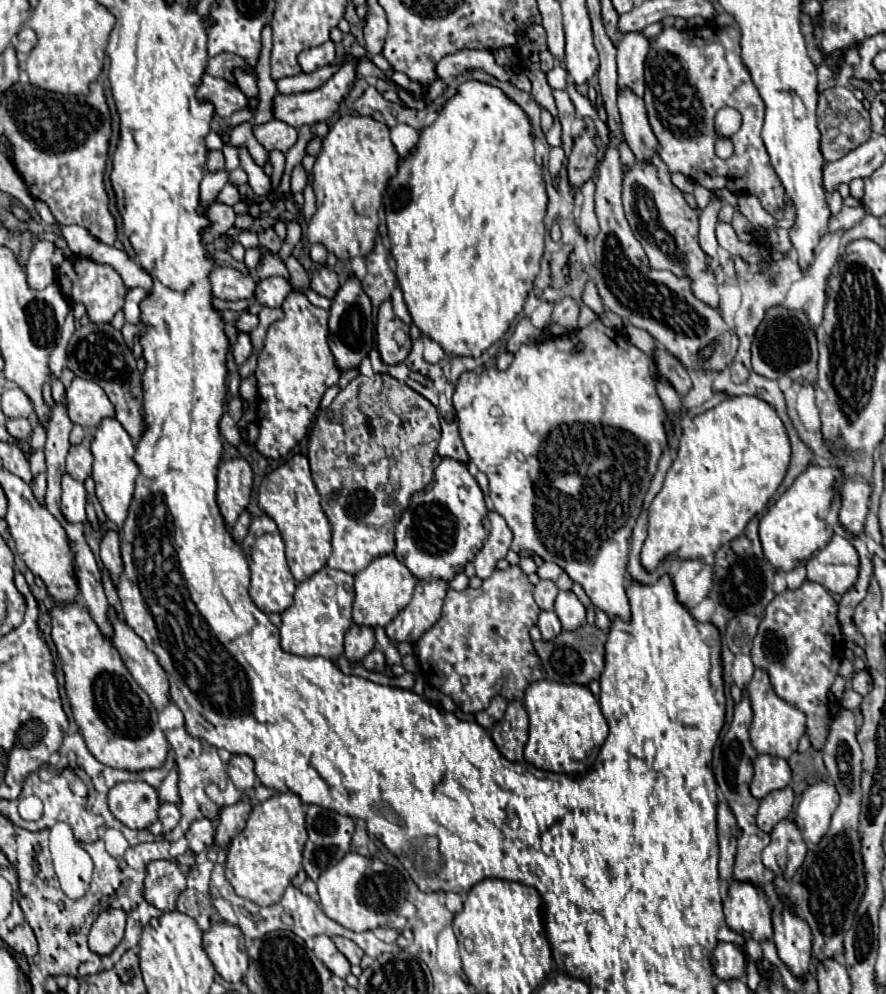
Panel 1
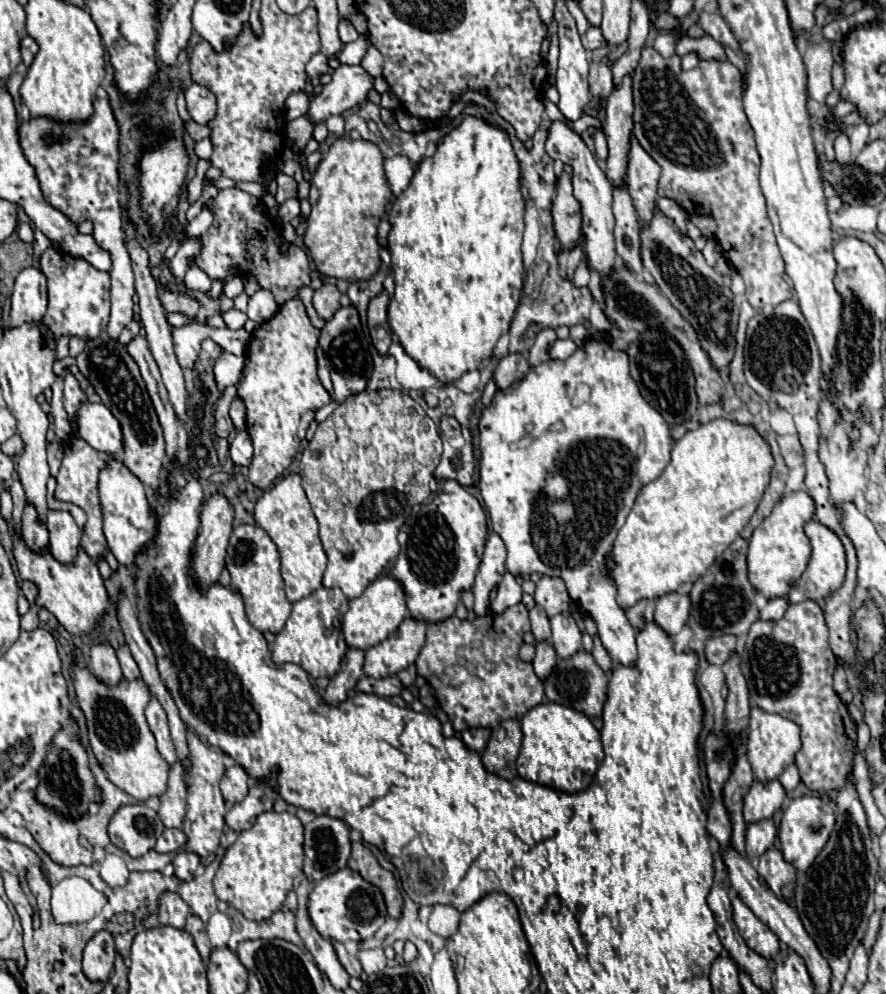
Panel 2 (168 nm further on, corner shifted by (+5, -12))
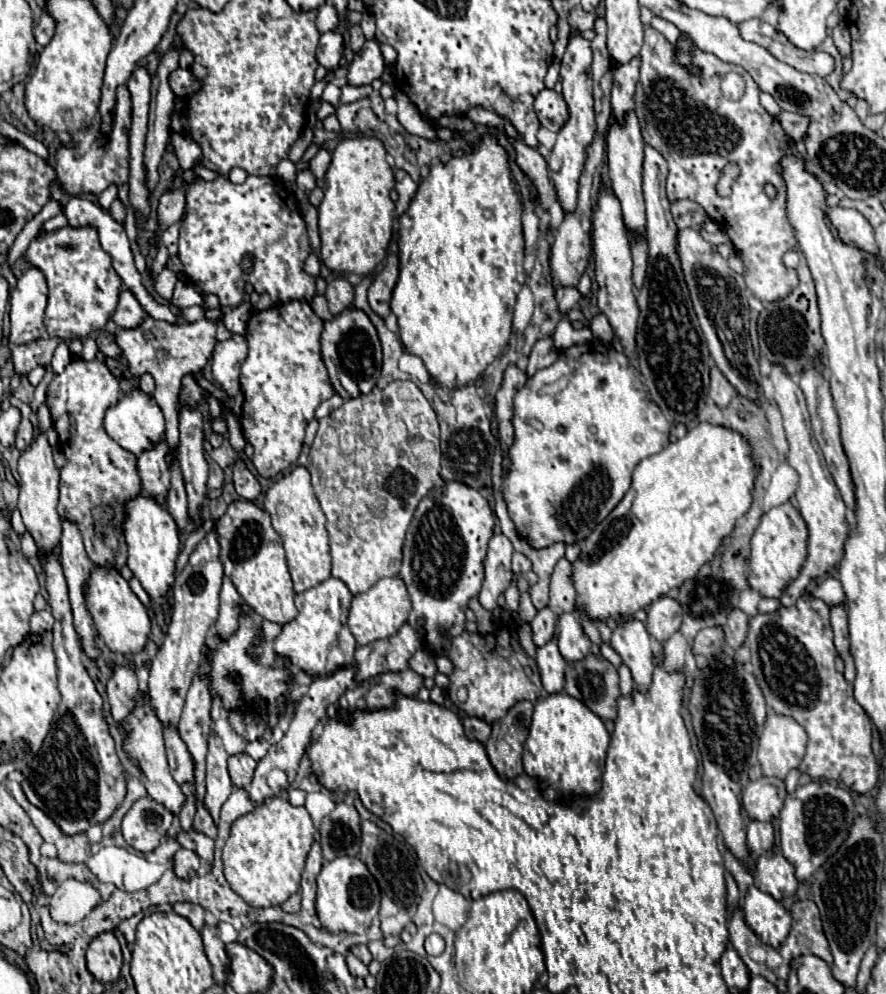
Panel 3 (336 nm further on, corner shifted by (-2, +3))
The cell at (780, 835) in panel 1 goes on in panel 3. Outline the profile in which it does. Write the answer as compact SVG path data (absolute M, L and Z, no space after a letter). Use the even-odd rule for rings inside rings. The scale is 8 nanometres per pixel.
M771 848L771 852L763 854L755 866L755 882L761 892L771 894L775 900L783 900L795 894L797 878L795 868L785 860L779 848Z

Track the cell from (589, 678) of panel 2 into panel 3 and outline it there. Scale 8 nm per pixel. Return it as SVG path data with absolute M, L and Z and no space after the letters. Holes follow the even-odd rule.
M589 654L579 664L567 664L565 692L581 700L601 720L615 722L619 674L605 658Z

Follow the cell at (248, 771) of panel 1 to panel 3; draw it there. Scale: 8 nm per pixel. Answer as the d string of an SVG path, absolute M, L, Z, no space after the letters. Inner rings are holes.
M235 754L229 758L229 776L235 786L249 786L253 780L253 770L257 762L249 754Z

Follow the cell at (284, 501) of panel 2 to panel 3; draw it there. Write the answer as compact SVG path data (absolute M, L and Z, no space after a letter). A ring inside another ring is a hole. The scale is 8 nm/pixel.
M295 466L289 474L285 474L279 482L275 482L265 494L265 510L271 516L275 532L281 536L285 552L287 552L287 566L293 578L295 592L305 592L319 582L331 576L331 554L329 554L329 538L325 530L325 516L315 498L311 476L307 468Z

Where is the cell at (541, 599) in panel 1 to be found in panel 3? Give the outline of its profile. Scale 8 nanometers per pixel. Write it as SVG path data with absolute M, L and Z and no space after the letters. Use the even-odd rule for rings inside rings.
M549 608L539 610L537 616L531 620L531 630L533 630L535 646L547 644L555 634L555 614Z

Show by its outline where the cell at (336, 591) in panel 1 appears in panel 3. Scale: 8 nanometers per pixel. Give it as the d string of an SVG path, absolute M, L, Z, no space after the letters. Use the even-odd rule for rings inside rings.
M327 578L325 582L297 594L295 606L299 610L299 616L283 626L281 634L275 638L273 650L279 656L287 658L289 664L299 666L309 676L327 676L343 666L351 666L357 642L345 624L349 604L351 604L351 592L337 578Z

